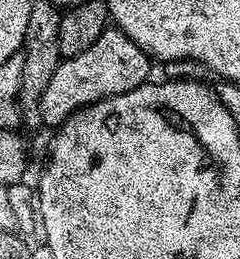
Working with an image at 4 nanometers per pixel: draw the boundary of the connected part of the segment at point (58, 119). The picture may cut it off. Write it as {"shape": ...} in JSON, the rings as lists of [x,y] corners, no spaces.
{"shape":[[[118,28],[104,30],[97,44],[85,48],[81,56],[73,56],[60,61],[45,92],[41,95],[40,120],[44,127],[62,127],[81,108],[92,106],[95,102],[103,102],[118,94],[127,94],[133,88],[148,81],[153,65],[147,51],[142,50],[129,36],[125,36]]]}

